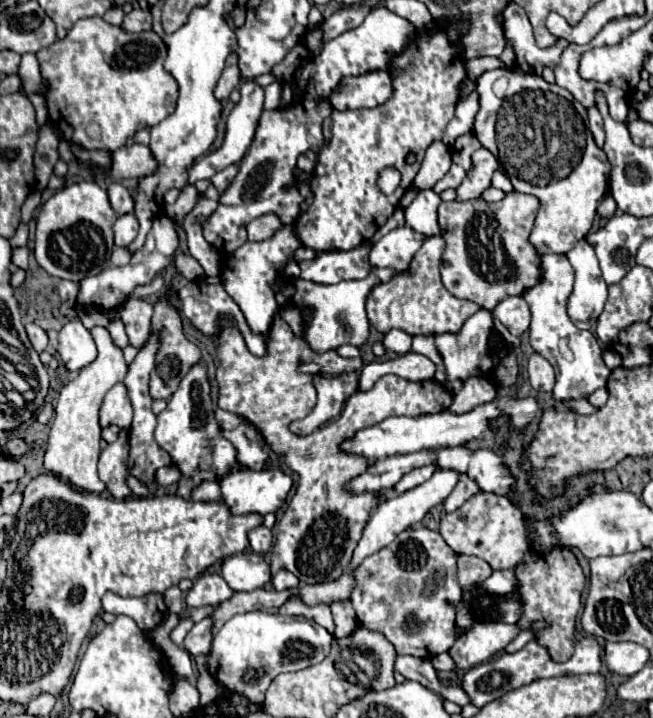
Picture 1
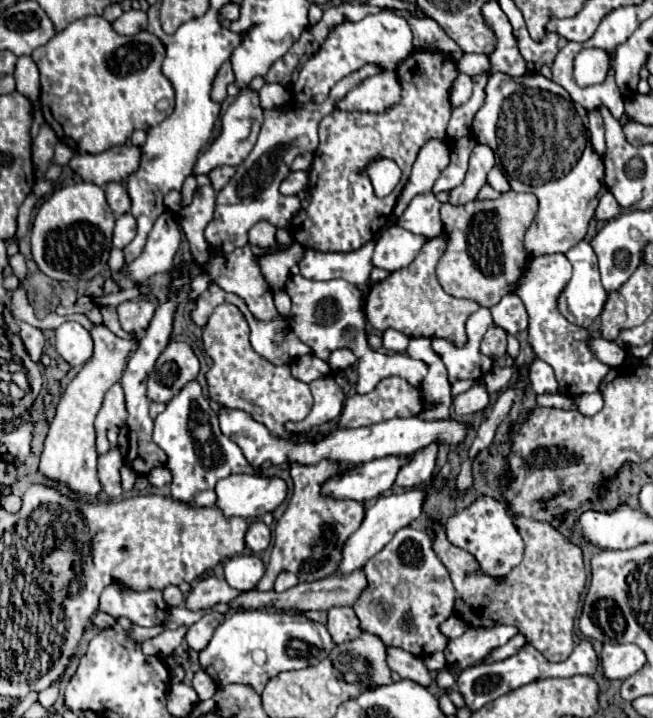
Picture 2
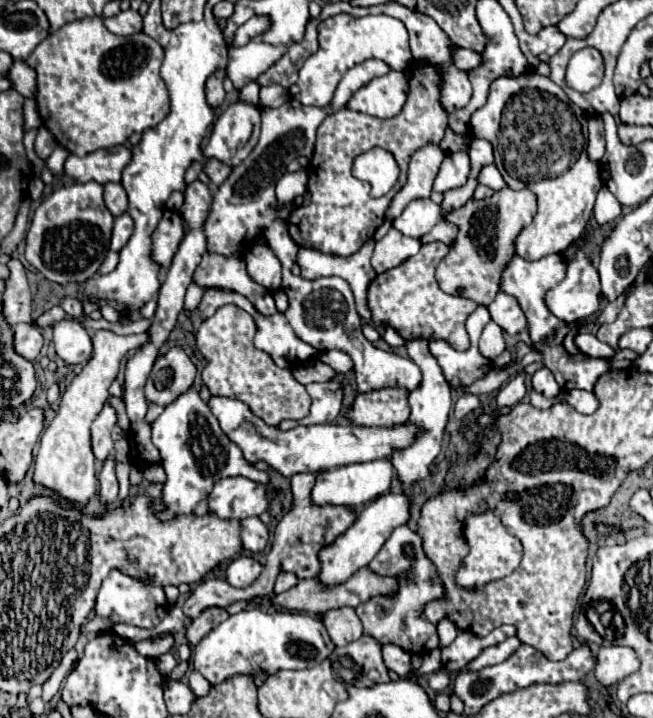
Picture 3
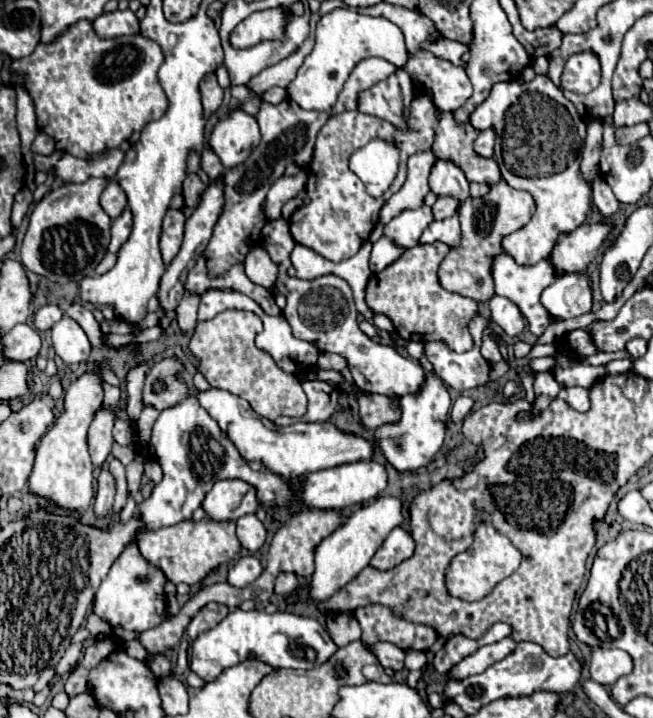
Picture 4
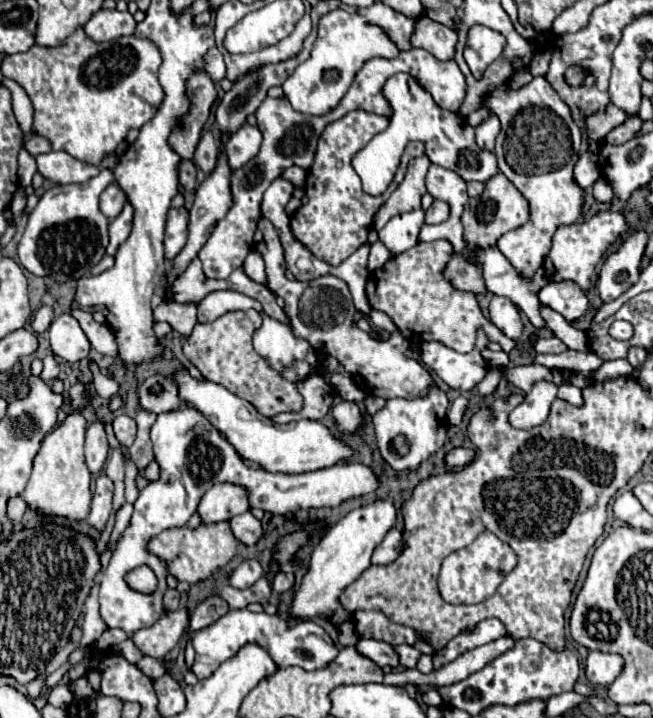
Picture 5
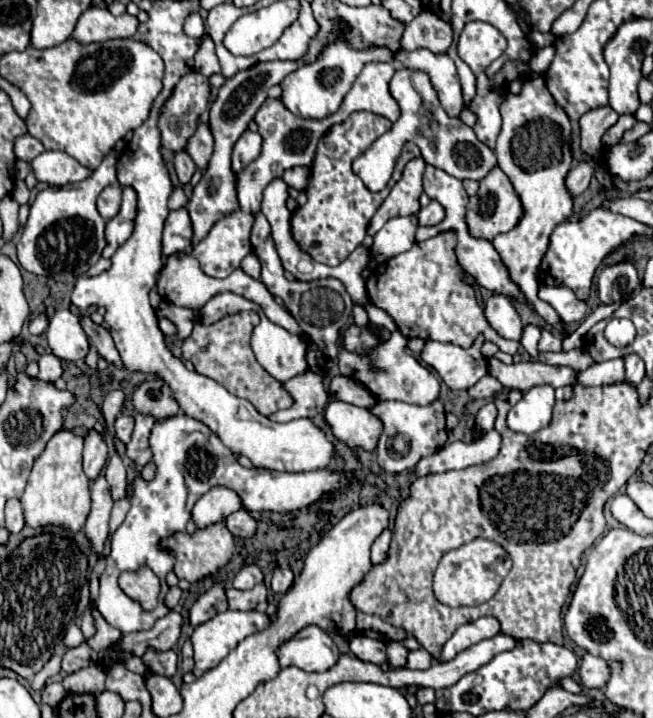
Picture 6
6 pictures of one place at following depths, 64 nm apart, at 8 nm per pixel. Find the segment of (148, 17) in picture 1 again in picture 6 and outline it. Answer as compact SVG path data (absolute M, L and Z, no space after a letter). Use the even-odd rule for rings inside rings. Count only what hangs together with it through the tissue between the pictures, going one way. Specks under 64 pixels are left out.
M90 8L78 20L72 38L80 44L106 42L112 38L132 38L138 28L138 20L130 14L114 16L108 8Z

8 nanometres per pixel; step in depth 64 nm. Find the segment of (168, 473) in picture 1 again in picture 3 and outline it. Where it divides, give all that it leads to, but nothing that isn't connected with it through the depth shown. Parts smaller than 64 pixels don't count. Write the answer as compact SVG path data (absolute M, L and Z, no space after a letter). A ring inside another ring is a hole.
M154 464L154 466L148 466L148 468L144 470L144 478L146 478L148 482L164 484L164 482L166 482L166 472L164 472L164 468L162 468L160 464Z

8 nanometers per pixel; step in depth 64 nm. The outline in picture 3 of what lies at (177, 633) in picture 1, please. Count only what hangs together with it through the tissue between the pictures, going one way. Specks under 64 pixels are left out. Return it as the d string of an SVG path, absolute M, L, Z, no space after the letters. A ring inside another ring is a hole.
M168 634L168 636L160 636L160 638L148 638L148 640L142 640L142 642L136 642L134 644L136 650L146 656L146 658L160 658L162 654L170 652L172 646L174 646L174 636Z

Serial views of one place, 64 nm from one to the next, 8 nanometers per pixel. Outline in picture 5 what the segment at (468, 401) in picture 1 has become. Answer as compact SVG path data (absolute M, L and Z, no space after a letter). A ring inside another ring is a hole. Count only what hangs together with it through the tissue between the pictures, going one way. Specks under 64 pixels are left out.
M458 396L458 398L452 402L450 410L448 410L448 422L454 424L454 426L458 426L458 424L462 422L462 416L464 416L466 408L468 408L468 398Z

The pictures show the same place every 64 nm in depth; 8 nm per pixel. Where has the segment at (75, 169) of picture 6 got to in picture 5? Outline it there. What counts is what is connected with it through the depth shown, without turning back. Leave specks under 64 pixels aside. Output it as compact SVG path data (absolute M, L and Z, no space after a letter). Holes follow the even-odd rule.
M48 152L48 154L36 156L38 172L56 184L86 182L92 176L98 176L100 168L114 168L116 160L118 160L116 154L108 154L108 156L104 156L104 160L98 166L92 166L82 160L76 160L74 156L70 156L66 152Z

